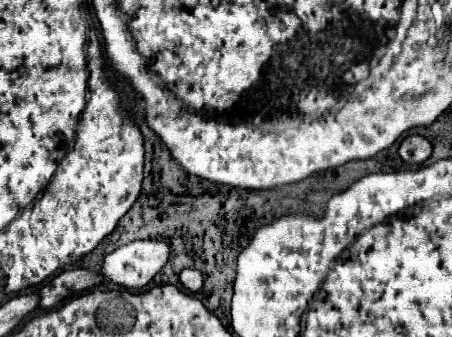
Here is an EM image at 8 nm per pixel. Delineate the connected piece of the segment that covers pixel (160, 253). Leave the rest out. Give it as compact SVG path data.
M132 241L104 257L100 277L104 283L120 285L128 291L146 287L166 265L170 247L164 241Z

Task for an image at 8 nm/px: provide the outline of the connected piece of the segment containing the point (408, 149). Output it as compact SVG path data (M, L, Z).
M408 135L402 139L400 143L400 149L398 149L398 155L406 161L406 163L412 163L412 165L420 165L424 163L432 153L432 145L420 137L420 135Z

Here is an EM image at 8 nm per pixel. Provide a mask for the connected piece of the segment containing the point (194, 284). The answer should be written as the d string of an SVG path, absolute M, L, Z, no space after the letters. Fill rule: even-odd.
M184 269L184 271L180 273L180 283L182 283L188 291L196 293L196 291L200 291L200 287L202 287L202 275L200 275L200 271L196 271L196 269Z

